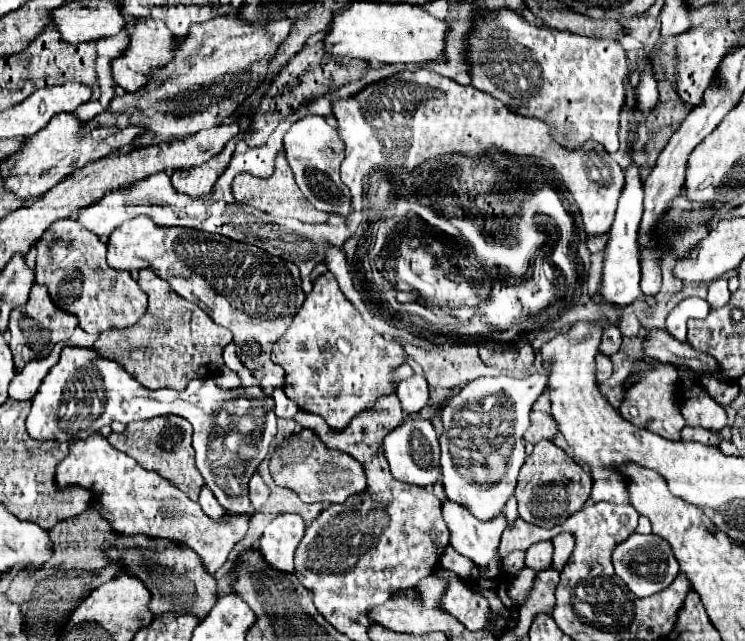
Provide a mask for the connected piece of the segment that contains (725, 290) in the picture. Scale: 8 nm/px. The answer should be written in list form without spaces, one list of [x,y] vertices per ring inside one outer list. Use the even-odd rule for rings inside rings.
[[[715,279],[709,283],[709,289],[707,289],[707,301],[709,305],[715,309],[715,307],[721,307],[729,301],[729,287],[727,287],[727,279]]]

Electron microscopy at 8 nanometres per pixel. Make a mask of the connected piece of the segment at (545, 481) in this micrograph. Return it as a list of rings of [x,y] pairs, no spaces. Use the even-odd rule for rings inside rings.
[[[543,439],[535,445],[533,453],[527,457],[527,461],[519,471],[517,489],[515,489],[519,515],[529,523],[547,529],[553,525],[561,525],[561,521],[565,521],[585,505],[589,497],[589,489],[591,489],[589,473],[553,441]]]

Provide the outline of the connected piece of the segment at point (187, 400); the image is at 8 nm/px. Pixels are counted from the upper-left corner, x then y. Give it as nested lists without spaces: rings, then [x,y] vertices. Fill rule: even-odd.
[[[65,347],[61,351],[59,363],[49,369],[47,377],[43,379],[37,395],[33,397],[33,407],[27,417],[27,433],[33,439],[49,439],[49,415],[67,415],[67,419],[77,419],[77,427],[89,427],[89,431],[99,431],[103,425],[111,421],[131,423],[131,421],[145,421],[149,417],[173,413],[187,417],[193,423],[193,429],[211,427],[207,415],[219,411],[221,401],[233,397],[263,397],[263,389],[257,385],[253,387],[235,387],[235,389],[221,389],[213,377],[195,377],[183,391],[173,389],[145,389],[133,375],[129,375],[123,365],[113,359],[101,357],[95,349],[85,347]],[[197,411],[205,415],[199,417]]]

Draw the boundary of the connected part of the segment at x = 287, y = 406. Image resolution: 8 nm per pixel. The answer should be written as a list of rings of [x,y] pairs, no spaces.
[[[277,387],[277,389],[273,391],[273,395],[271,395],[271,397],[275,399],[275,413],[277,413],[277,417],[291,419],[291,417],[299,411],[299,407],[297,407],[297,405],[293,405],[293,401],[285,395],[283,387]]]

